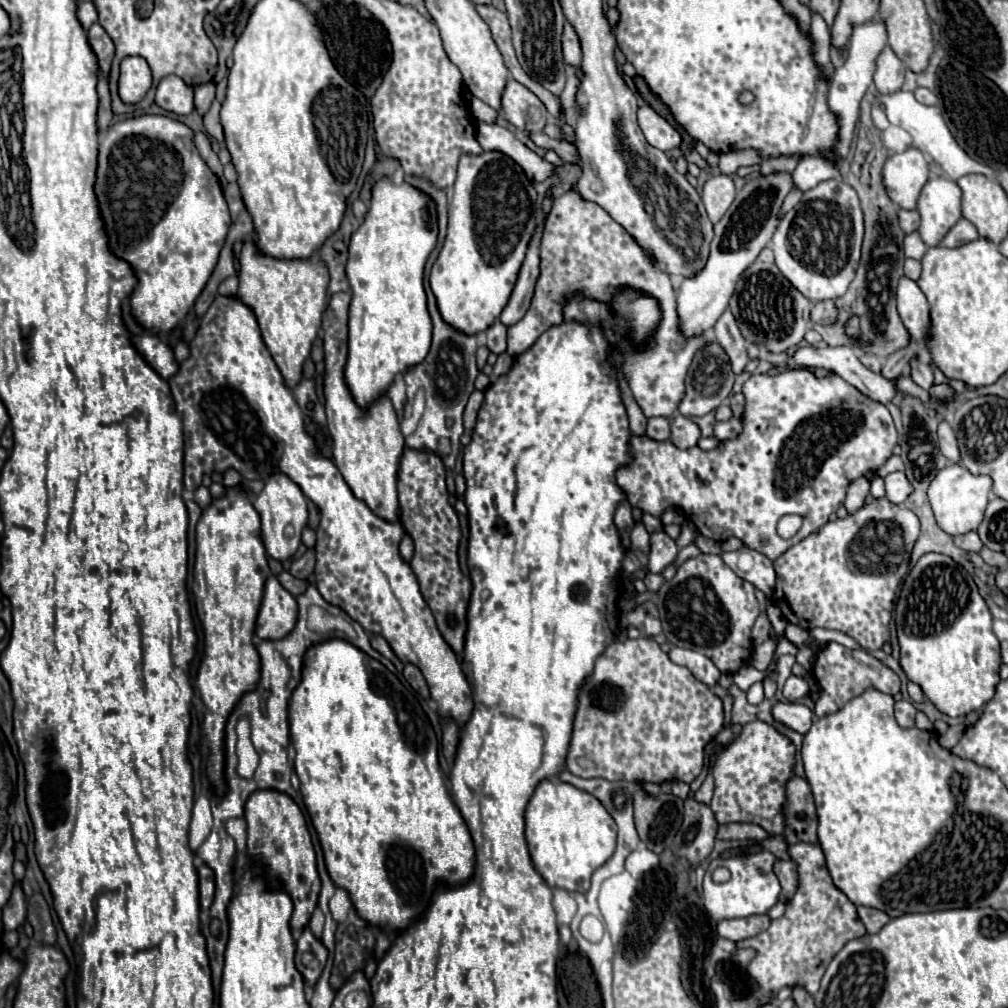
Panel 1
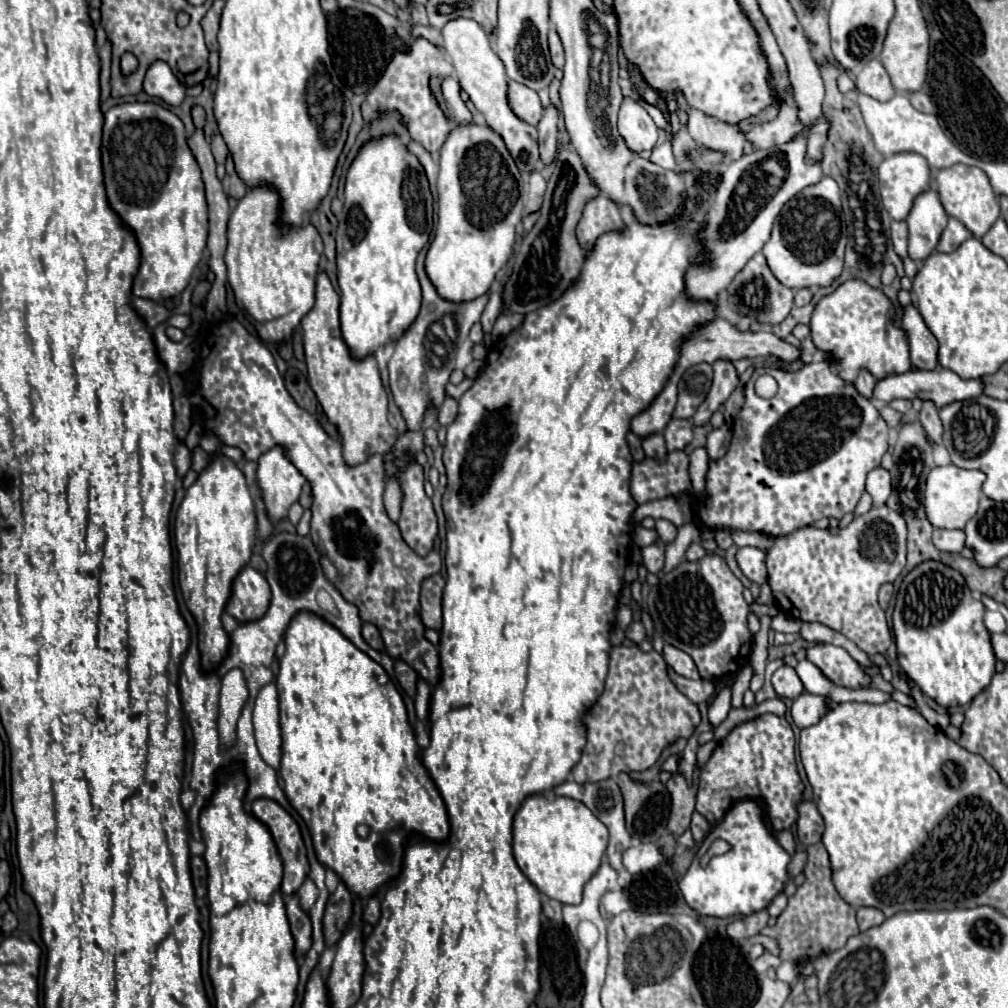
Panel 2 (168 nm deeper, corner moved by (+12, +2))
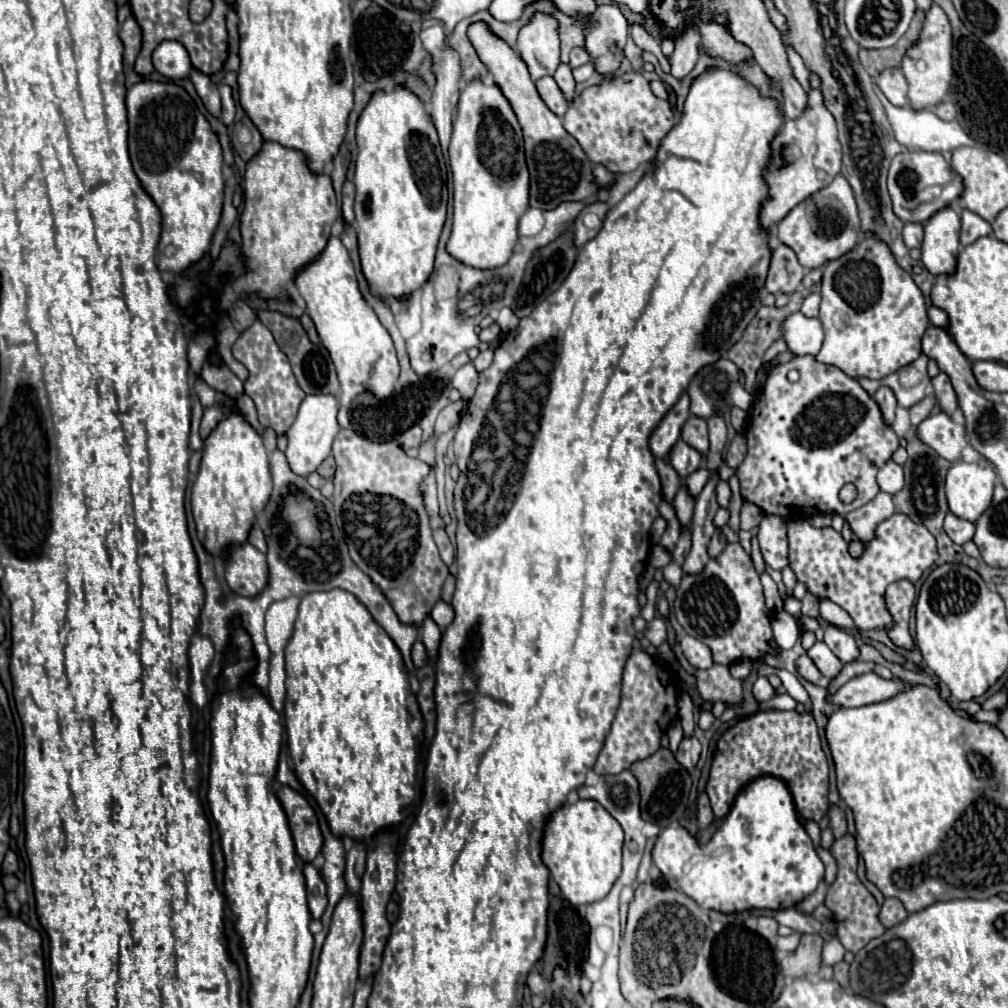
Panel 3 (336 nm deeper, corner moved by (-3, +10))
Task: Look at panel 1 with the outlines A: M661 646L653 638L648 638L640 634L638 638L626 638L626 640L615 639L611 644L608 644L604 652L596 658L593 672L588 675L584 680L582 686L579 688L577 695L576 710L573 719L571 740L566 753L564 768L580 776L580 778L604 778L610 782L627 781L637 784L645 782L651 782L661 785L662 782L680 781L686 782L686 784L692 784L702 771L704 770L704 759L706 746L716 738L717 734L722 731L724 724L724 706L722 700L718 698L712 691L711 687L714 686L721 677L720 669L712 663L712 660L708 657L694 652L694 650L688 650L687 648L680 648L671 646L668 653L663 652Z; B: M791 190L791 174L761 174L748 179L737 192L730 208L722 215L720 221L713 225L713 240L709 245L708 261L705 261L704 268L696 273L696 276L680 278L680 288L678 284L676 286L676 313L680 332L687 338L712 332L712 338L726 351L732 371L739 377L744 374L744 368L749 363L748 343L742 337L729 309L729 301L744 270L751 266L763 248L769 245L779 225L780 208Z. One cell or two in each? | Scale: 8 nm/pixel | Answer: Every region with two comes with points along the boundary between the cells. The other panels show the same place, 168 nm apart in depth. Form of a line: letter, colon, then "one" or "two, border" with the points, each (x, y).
A: two, border (667, 653), (675, 663), (683, 665), (697, 679), (710, 687)
B: two, border (728, 309), (713, 324), (712, 331)

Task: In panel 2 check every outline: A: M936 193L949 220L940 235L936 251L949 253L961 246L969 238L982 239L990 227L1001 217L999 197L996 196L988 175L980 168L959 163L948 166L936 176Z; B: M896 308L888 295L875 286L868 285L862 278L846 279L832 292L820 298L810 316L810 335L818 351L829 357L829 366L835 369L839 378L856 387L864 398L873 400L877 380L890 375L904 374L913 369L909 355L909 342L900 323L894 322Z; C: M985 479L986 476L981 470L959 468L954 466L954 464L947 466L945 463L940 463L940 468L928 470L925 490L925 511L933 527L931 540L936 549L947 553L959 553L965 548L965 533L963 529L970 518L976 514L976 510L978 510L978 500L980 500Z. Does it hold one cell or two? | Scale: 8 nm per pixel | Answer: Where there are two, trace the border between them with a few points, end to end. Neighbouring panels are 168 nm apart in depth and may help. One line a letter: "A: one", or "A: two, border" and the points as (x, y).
A: two, border (949, 217), (955, 217), (973, 236)
B: two, border (876, 381), (863, 368), (854, 378), (853, 384)
C: two, border (933, 529), (940, 527), (962, 530)

